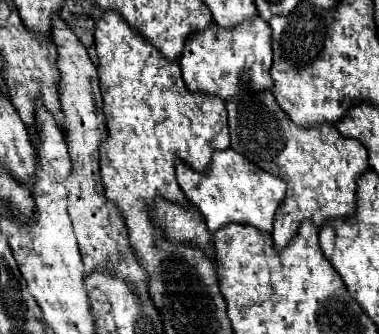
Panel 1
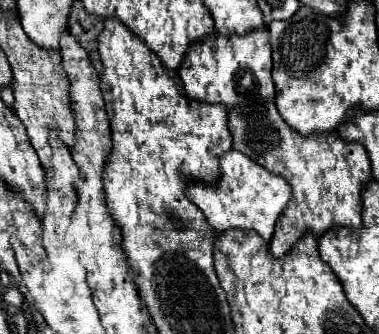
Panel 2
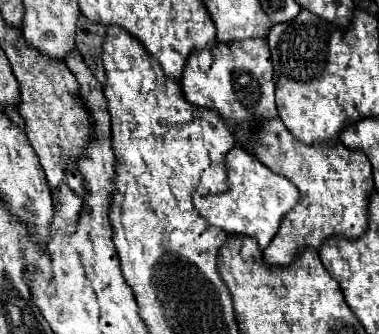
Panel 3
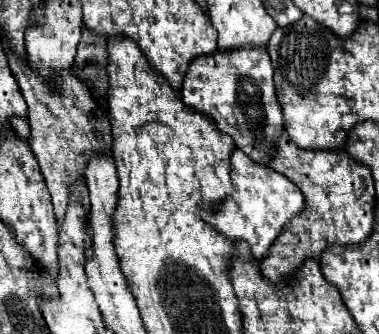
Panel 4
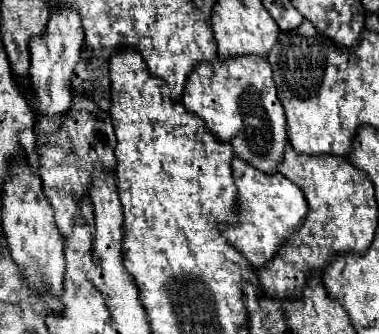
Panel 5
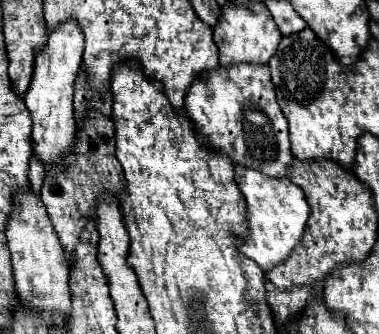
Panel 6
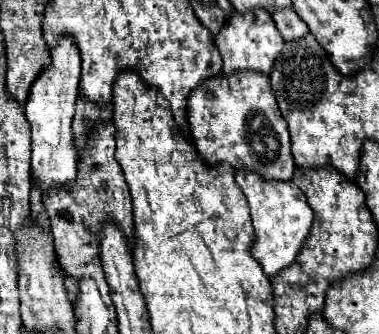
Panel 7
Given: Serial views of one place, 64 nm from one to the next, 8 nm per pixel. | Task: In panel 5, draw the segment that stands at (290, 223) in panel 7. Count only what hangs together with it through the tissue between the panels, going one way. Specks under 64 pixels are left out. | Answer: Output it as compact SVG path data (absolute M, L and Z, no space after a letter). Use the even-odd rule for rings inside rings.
M232 158L232 176L234 184L238 188L238 202L236 202L236 212L238 212L238 222L236 224L222 224L220 232L226 236L226 240L244 254L244 258L254 266L260 268L272 256L278 252L280 244L288 240L292 230L300 226L306 218L308 206L302 190L290 182L282 174L266 174L246 160Z

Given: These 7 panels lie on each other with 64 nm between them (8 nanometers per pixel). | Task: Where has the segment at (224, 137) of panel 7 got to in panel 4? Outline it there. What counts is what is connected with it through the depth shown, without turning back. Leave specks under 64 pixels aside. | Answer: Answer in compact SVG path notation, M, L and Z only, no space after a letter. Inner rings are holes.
M266 46L216 50L208 56L198 56L192 60L182 82L184 104L210 116L224 134L232 136L242 152L262 164L268 162L274 142L284 130L282 110L274 92L272 64Z

